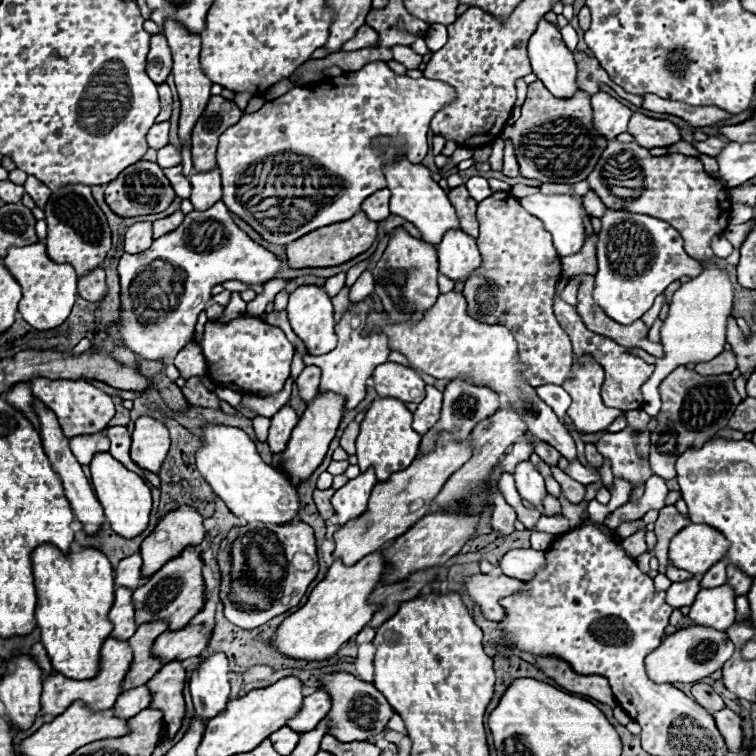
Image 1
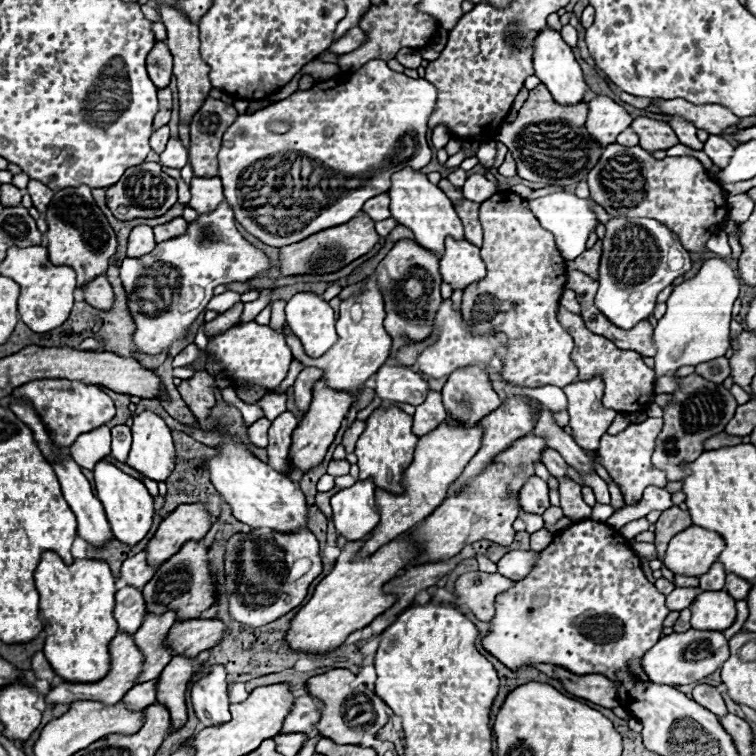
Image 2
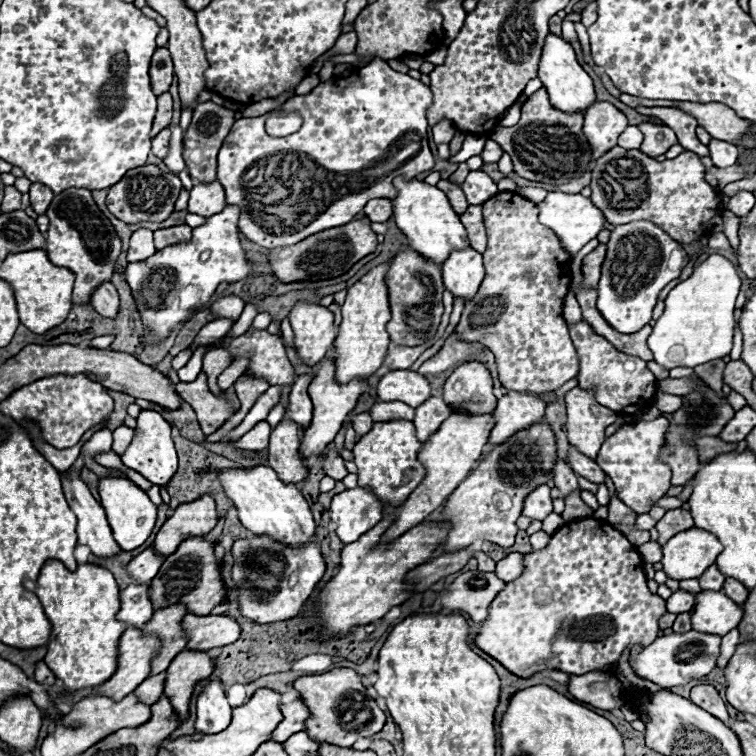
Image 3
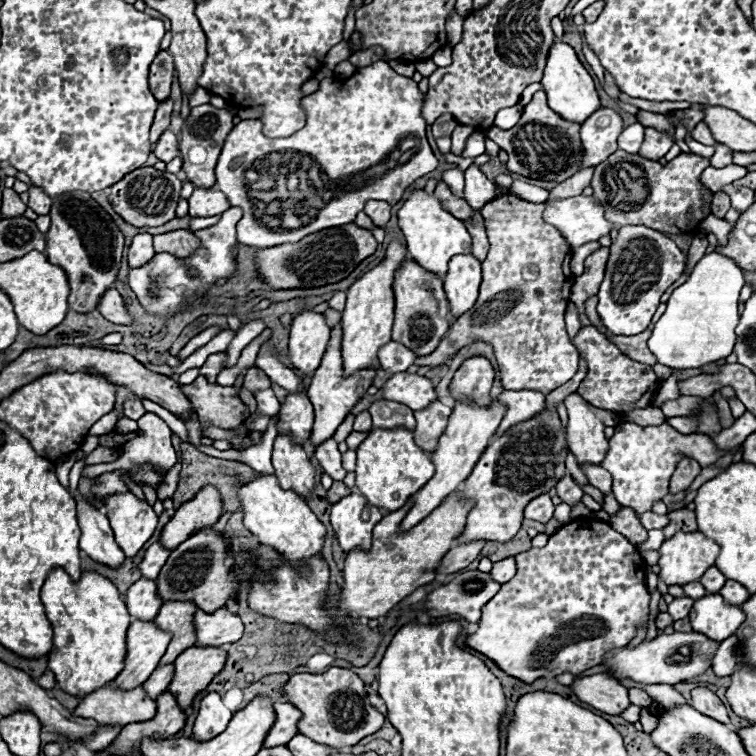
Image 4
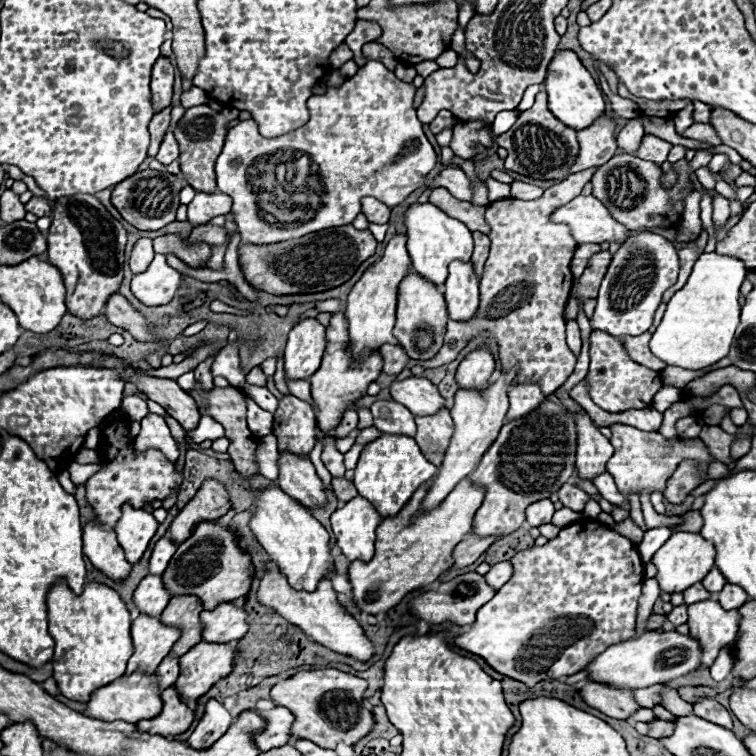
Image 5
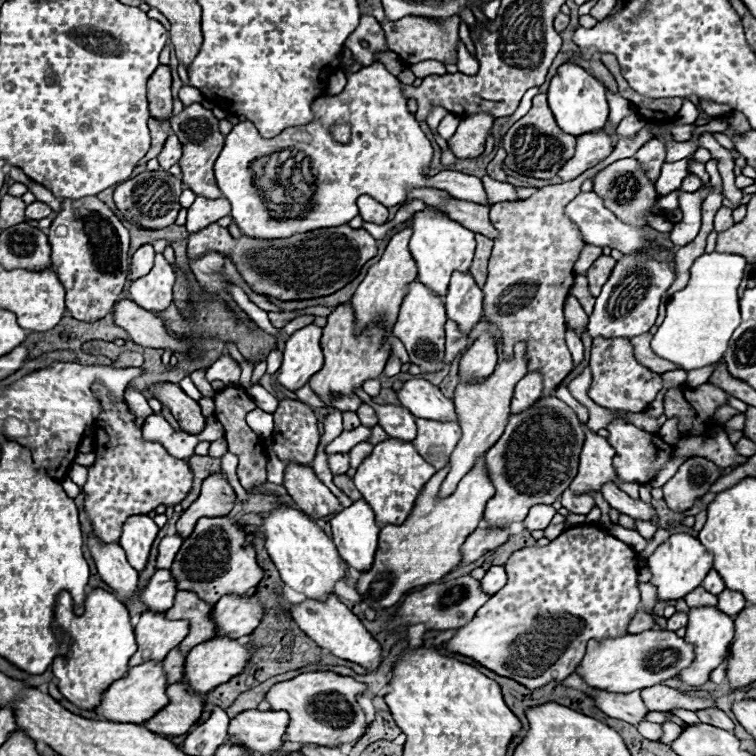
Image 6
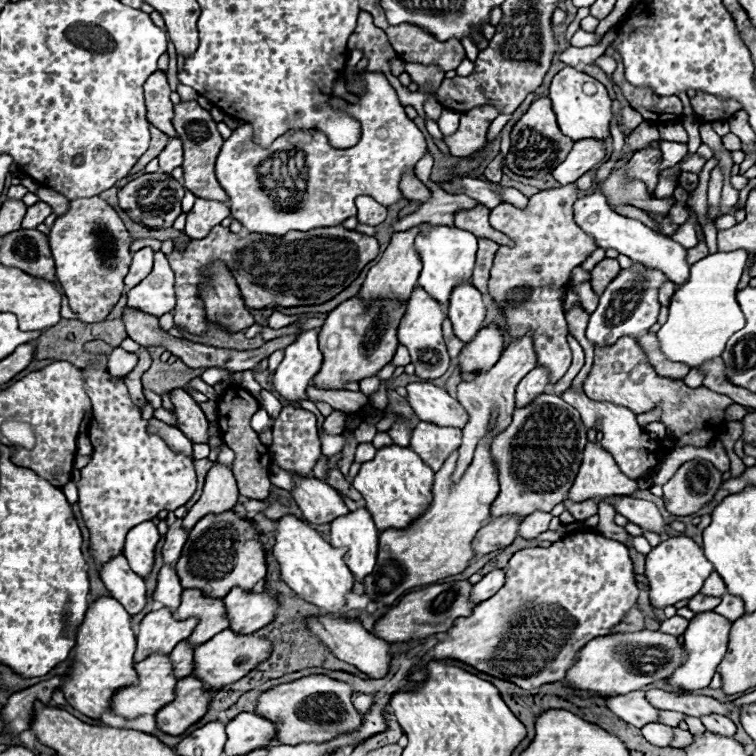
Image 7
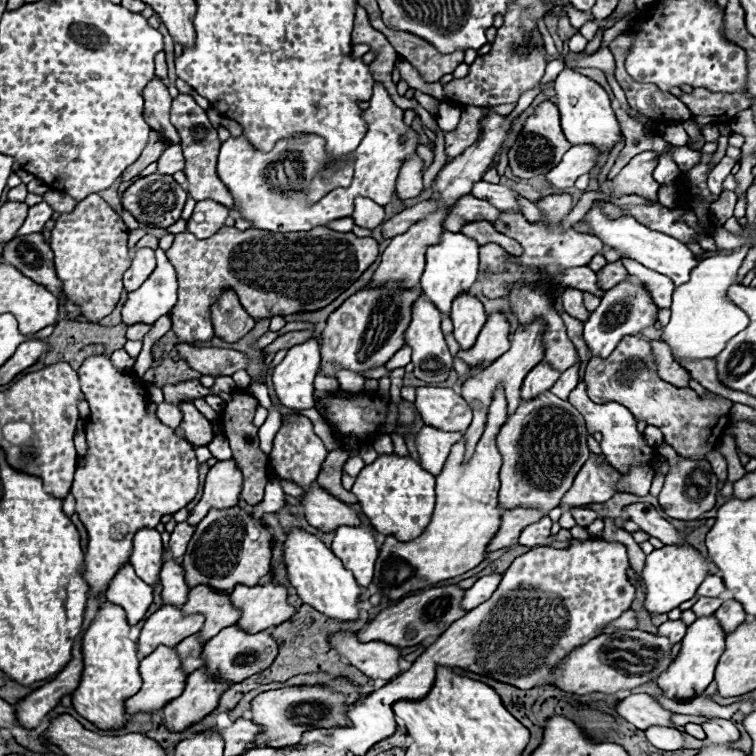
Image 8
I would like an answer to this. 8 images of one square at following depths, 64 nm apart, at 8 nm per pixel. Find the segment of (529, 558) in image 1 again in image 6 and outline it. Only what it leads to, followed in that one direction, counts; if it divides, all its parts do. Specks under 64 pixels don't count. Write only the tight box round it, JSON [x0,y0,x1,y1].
[480,566,506,594]

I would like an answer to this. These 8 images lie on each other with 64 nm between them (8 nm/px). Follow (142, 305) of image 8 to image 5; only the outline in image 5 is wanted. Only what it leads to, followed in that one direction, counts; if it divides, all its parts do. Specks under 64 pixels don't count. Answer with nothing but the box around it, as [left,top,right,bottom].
[132,254,182,306]

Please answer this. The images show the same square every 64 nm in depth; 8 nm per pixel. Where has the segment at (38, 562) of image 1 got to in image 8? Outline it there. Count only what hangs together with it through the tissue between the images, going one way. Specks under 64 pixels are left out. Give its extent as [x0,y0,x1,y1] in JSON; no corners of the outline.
[72,602,142,730]

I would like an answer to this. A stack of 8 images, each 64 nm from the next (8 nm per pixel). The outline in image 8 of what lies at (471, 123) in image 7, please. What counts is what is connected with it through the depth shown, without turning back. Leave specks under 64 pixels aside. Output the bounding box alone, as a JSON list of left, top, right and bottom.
[444,106,516,156]

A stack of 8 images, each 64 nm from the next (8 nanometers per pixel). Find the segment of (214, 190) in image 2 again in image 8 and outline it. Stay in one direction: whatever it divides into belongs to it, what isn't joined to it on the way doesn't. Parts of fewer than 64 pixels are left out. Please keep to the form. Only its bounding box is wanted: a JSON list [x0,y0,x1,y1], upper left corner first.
[188,200,230,240]

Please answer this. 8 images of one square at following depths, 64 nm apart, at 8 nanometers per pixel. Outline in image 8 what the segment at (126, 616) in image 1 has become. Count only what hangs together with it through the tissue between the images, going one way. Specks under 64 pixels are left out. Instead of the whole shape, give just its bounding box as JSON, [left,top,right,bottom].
[160,560,190,606]

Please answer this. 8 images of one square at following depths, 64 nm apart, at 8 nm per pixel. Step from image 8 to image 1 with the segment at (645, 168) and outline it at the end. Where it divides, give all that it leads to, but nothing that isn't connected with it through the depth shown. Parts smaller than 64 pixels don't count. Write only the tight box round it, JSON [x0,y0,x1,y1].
[628,114,680,148]

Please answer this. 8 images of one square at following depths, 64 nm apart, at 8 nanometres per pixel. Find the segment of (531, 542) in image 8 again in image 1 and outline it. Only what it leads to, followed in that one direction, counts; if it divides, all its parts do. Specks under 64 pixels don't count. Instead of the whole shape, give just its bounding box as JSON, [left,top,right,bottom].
[514,462,546,512]

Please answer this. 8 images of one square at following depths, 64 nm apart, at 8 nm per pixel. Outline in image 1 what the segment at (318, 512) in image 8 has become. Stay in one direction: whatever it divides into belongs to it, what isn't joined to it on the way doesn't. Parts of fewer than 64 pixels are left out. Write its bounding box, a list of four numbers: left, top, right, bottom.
[268,406,298,456]

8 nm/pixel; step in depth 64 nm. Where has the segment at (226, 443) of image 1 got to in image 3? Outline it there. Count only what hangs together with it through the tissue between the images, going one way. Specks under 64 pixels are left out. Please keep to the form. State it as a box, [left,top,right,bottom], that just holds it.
[220,466,316,546]

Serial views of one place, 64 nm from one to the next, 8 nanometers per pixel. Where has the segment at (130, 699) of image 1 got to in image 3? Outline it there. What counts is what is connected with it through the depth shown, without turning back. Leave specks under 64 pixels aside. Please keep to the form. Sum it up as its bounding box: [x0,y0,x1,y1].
[136,672,166,704]

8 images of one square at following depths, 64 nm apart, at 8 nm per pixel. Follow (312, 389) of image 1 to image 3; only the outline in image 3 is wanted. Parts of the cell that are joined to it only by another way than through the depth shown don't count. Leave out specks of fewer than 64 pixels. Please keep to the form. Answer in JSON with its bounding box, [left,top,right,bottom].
[284,374,314,430]

